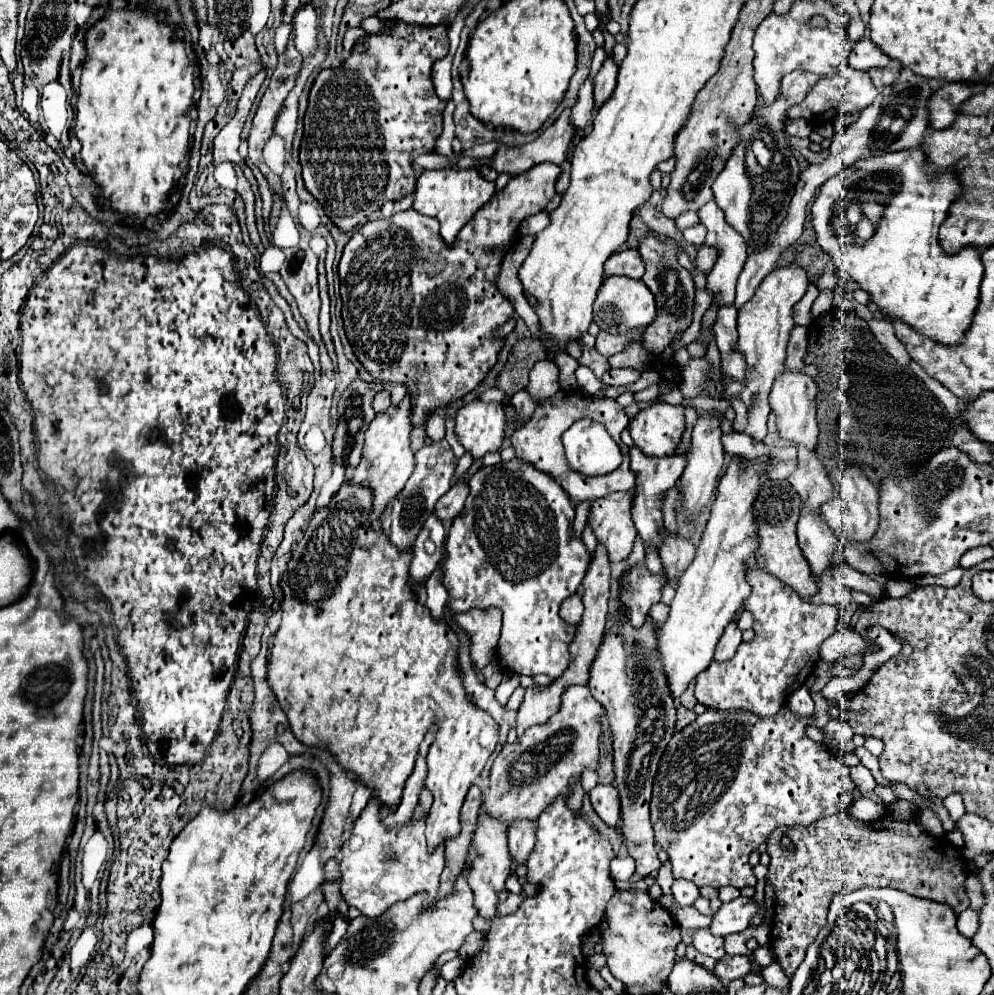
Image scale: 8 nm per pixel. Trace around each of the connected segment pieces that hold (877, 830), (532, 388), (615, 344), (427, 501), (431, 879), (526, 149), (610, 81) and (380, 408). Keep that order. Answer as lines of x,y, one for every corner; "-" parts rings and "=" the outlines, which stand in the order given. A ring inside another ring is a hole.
838,813
818,819
806,827
778,827
772,831
766,845
770,855
766,881
774,887
776,895
776,917
768,945
772,947
786,977
790,977
802,963
806,947
826,923
830,901
838,893
848,894
864,885
892,887
910,895
946,903
956,915
970,905
966,895
968,863
962,857
962,851
946,837
932,837
926,833
916,813
908,819
884,815
874,822
858,821
848,813
-
784,835
792,839
796,851
788,853
780,847
780,837
-
828,847
830,851
826,851
-
830,859
834,863
832,872
828,872
=
538,361
534,369
530,371
530,383
526,387
528,395
534,399
534,403
542,403
548,397
552,397
560,389
558,385
558,367
552,361
=
630,329
626,333
618,333
618,335
600,331
598,341
596,341
596,351
604,357
612,357
612,355
624,351
634,341
642,341
642,333
636,331
636,329
=
446,439
424,445
420,451
414,453
414,461
416,461
414,473
406,481
404,491
398,493
398,497
394,497
394,501
392,501
392,515
390,515
392,523
390,523
388,539
400,551
410,551
414,547
414,541
416,541
424,521
432,515
436,501
450,489
450,479
454,477
454,469
456,469
454,453
=
372,799
354,823
350,839
342,845
340,861
340,893
350,907
356,907
364,917
380,917
398,901
406,901
416,893
426,893
422,909
430,905
438,891
438,879
444,869
444,845
434,853
426,849
424,819
404,825
398,833
386,831
380,817
380,803
=
566,109
566,111
554,121
554,125
552,125
550,129
546,129
536,141
524,145
522,149
500,145
500,147
496,149
492,161
490,161
490,167
496,169
498,173
520,175
520,173
526,173
528,169
532,169
532,167
538,165
538,163
550,161
550,163
558,163
558,165
560,165
560,163
566,159
566,153
568,153
568,149
570,149
570,145
572,145
572,139
574,139
574,129
568,125
568,117
570,117
570,109
=
606,57
606,61
602,63
600,71
594,77
596,109
600,109
600,105
604,101
608,101
608,97
614,93
614,89
616,89
616,75
618,75
618,65
614,63
612,57
=
380,391
376,397
374,397
374,401
372,401
372,409
376,411
376,415
380,415
380,413
384,413
386,409
390,407
390,391

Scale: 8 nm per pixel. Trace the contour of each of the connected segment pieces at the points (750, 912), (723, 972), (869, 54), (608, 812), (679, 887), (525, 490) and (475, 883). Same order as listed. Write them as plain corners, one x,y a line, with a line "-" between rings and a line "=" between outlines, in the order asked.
738,897
734,901
730,901
730,903
722,903
722,907
718,909
718,913
712,917
712,923
710,923
708,929
716,937
726,937
726,935
744,931
750,925
750,919
758,911
764,913
764,907
760,909
754,899
=
724,955
718,963
716,963
716,977
718,979
742,979
746,973
750,973
750,961
748,957
742,955
=
868,37
852,43
850,67
858,71
870,71
872,67
888,67
890,59
=
596,785
590,791
590,801
598,817
608,825
616,827
620,821
620,797
614,785
=
682,879
674,881
672,895
678,905
694,905
694,901
700,897
698,887
694,887
692,881
682,881
=
518,459
480,469
468,485
470,495
466,505
452,521
444,543
444,553
448,555
442,559
442,585
448,591
446,605
452,613
464,613
472,607
502,609
504,625
496,647
498,665
516,675
544,673
556,679
570,661
568,645
570,637
574,637
574,627
560,619
558,607
566,597
576,593
590,565
590,553
584,543
574,537
570,539
574,507
552,477
=
480,809
478,813
478,825
474,831
474,859
472,859
472,867
468,873
468,883
474,889
474,901
478,907
478,913
482,917
492,917
496,913
496,905
498,905
498,893
504,891
504,881
506,877
512,873
512,861
510,861
510,853
508,853
508,835
506,835
506,825
494,817
490,817
490,813
486,813
484,809

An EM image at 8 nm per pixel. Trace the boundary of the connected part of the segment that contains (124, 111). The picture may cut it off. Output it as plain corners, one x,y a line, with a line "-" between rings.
130,9
108,11
106,19
86,33
88,57
82,65
74,127
74,135
82,143
80,159
100,187
100,195
110,201
110,207
136,217
136,223
144,223
166,209
168,193
182,177
180,163
190,141
188,113
194,103
194,65
190,65
184,41
172,37
174,33
166,23
158,23
154,15

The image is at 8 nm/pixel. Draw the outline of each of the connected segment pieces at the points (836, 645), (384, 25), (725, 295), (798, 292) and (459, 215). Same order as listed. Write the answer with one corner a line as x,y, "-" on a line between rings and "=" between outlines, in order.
838,629
834,635
820,643
820,659
836,663
846,655
860,655
870,645
868,639
862,639
852,629
=
368,17
360,23
360,27
366,31
366,33
382,33
382,31
388,31
390,27
390,21
384,21
384,19
378,19
378,17
=
708,201
700,211
698,211
698,217
700,217
700,223
706,225
708,229
708,235
706,235
706,241
710,241
712,247
720,249
720,257
716,261
716,265
712,267
712,271
708,273
706,277
706,287
712,291
712,297
714,297
714,305
730,305
734,301
734,289
736,289
736,279
738,279
738,273
742,271
742,265
746,263
746,243
744,239
730,227
726,225
724,221
724,211
716,205
716,201
=
792,263
788,269
774,269
770,275
764,277
754,297
738,311
736,351
744,355
746,375
744,379
734,379
722,373
722,399
726,399
734,409
732,429
736,433
750,435
754,441
762,441
766,437
766,419
770,415
768,395
774,379
784,371
786,343
790,337
790,329
794,327
792,307
804,297
806,287
806,271
796,263
=
424,169
418,175
416,191
414,191
414,209
422,215
436,217
440,221
440,237
442,241
452,247
458,231
474,217
474,213
490,201
494,193
494,183
484,181
476,169

